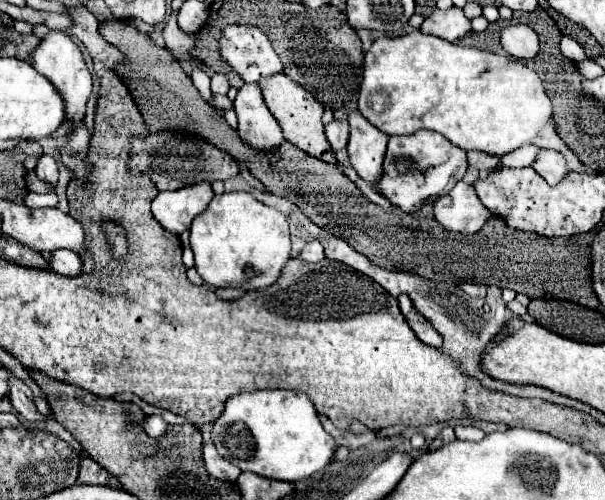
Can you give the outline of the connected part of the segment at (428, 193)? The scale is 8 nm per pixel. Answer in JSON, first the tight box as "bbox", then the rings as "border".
{"bbox":[375,131,467,213],"border":[[[417,131],[413,135],[389,137],[383,173],[375,187],[381,195],[385,195],[393,205],[403,209],[405,213],[415,213],[427,201],[443,197],[449,193],[457,181],[463,179],[467,171],[467,155],[463,149],[449,143],[437,131]]]}

